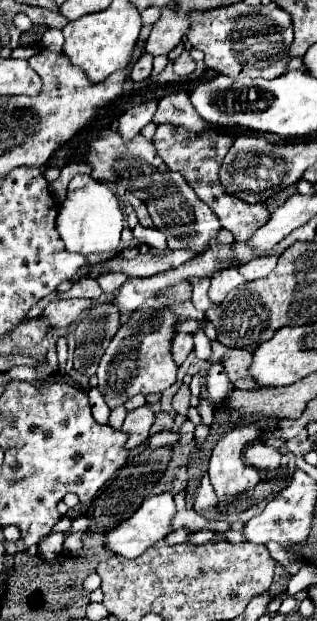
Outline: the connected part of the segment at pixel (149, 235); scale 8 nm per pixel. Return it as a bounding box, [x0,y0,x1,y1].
[132,224,166,250]

